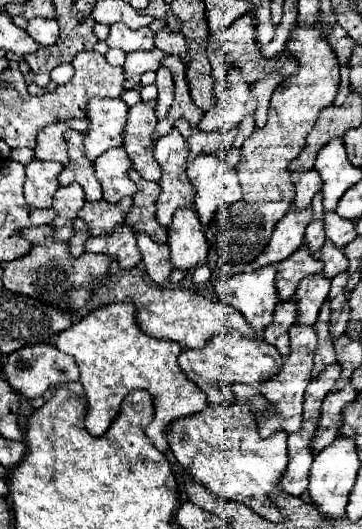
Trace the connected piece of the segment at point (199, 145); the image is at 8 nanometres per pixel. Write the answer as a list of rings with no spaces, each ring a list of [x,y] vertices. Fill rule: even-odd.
[[[176,120],[174,128],[186,138],[190,154],[198,156],[198,154],[220,154],[222,150],[230,148],[234,138],[236,138],[236,128],[230,130],[228,134],[222,132],[202,132],[198,128],[190,128],[186,124],[186,120]]]

